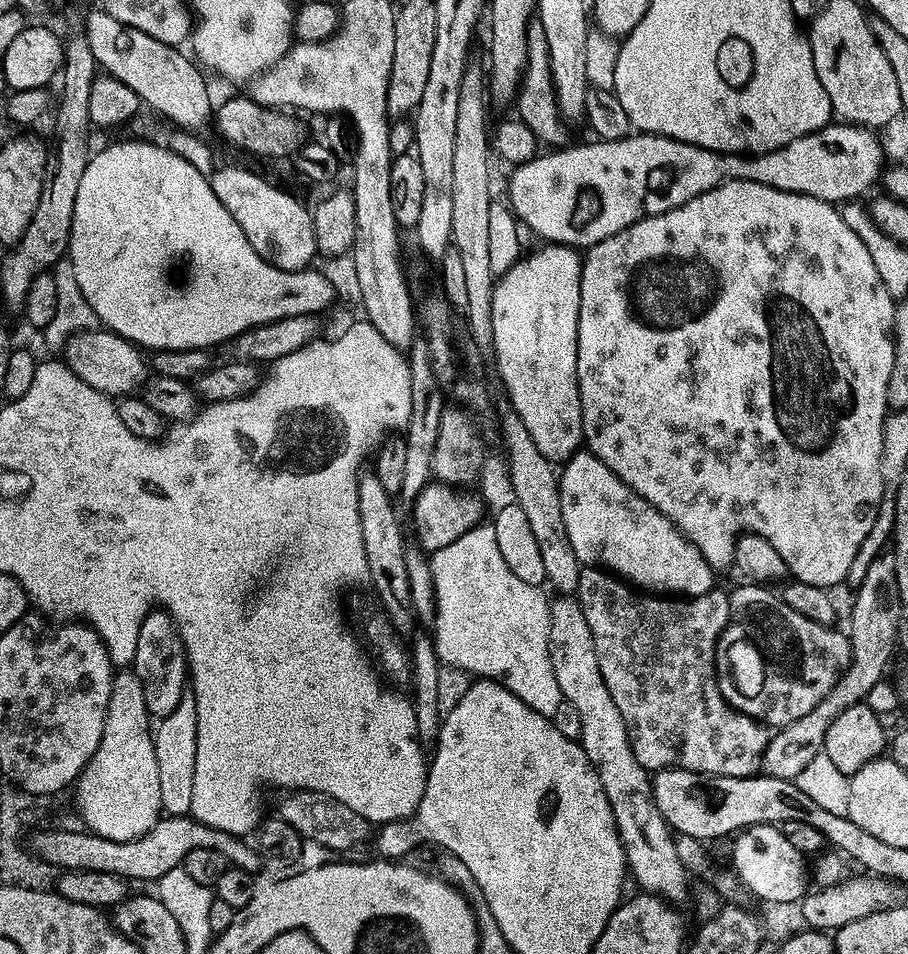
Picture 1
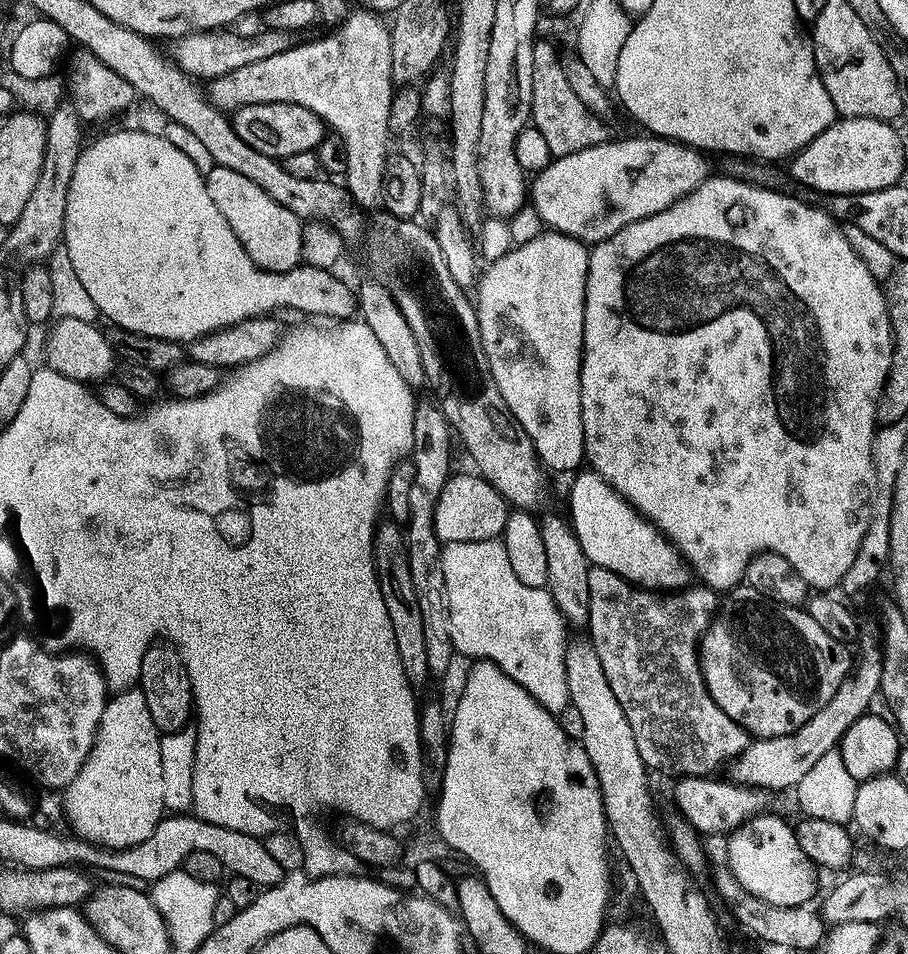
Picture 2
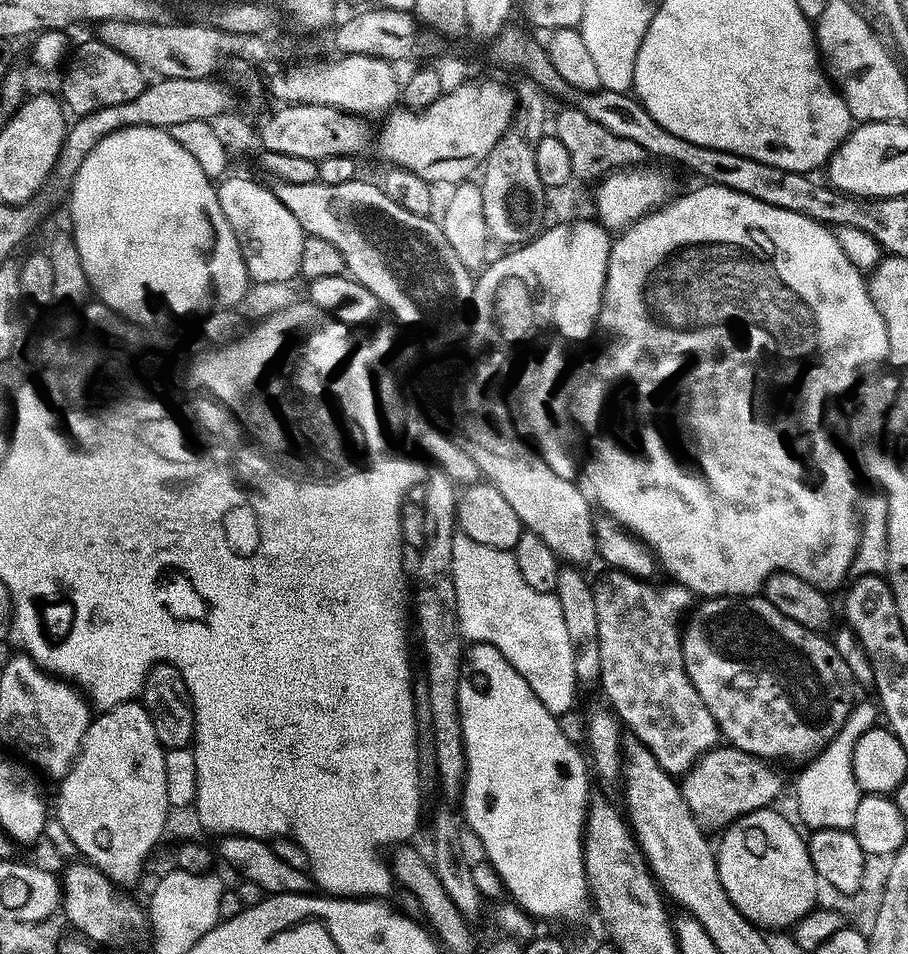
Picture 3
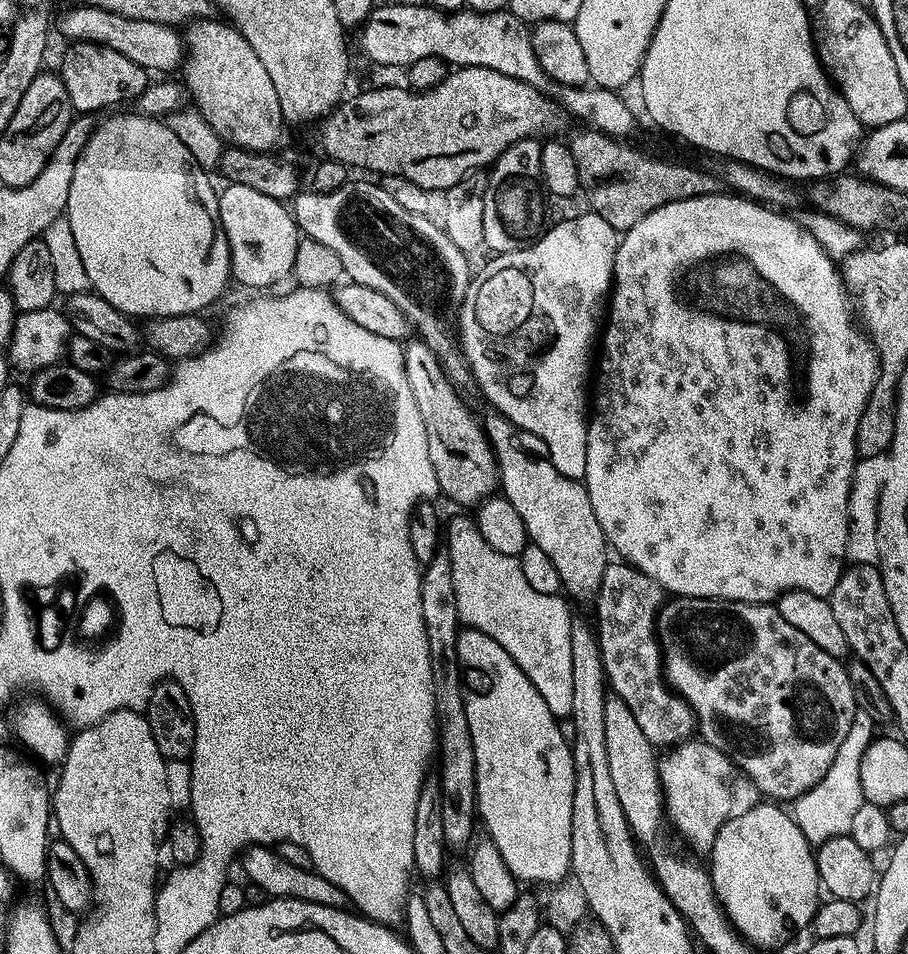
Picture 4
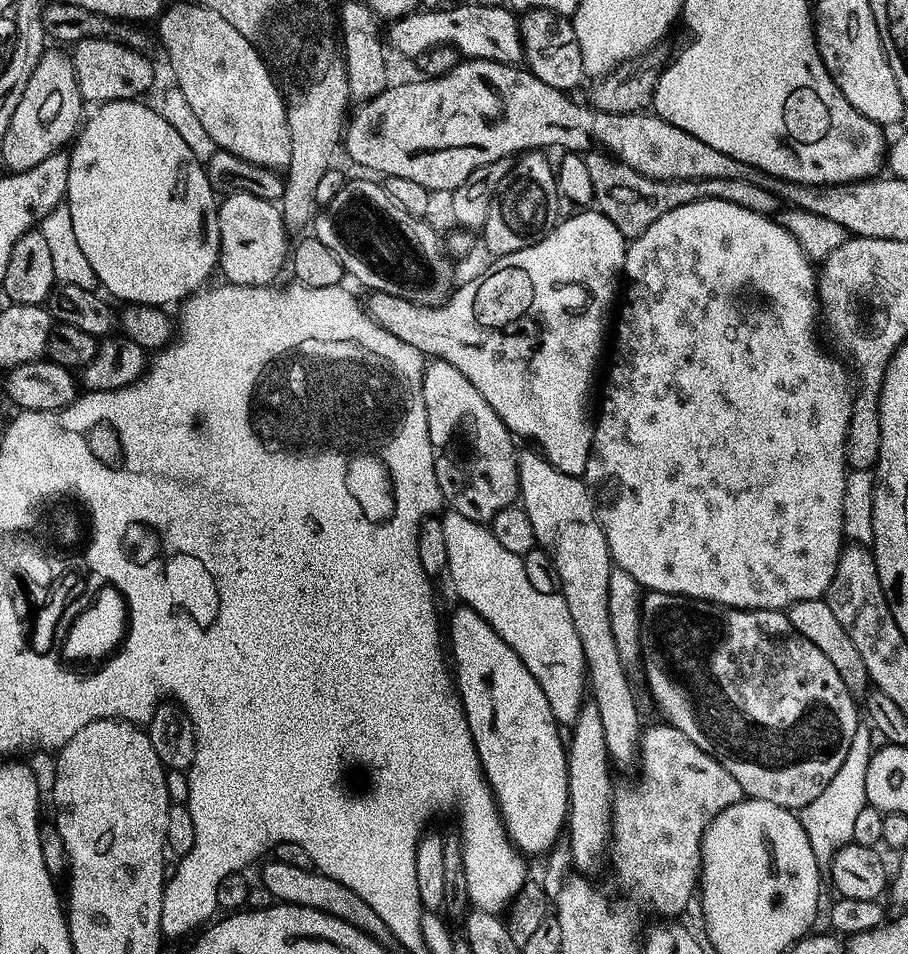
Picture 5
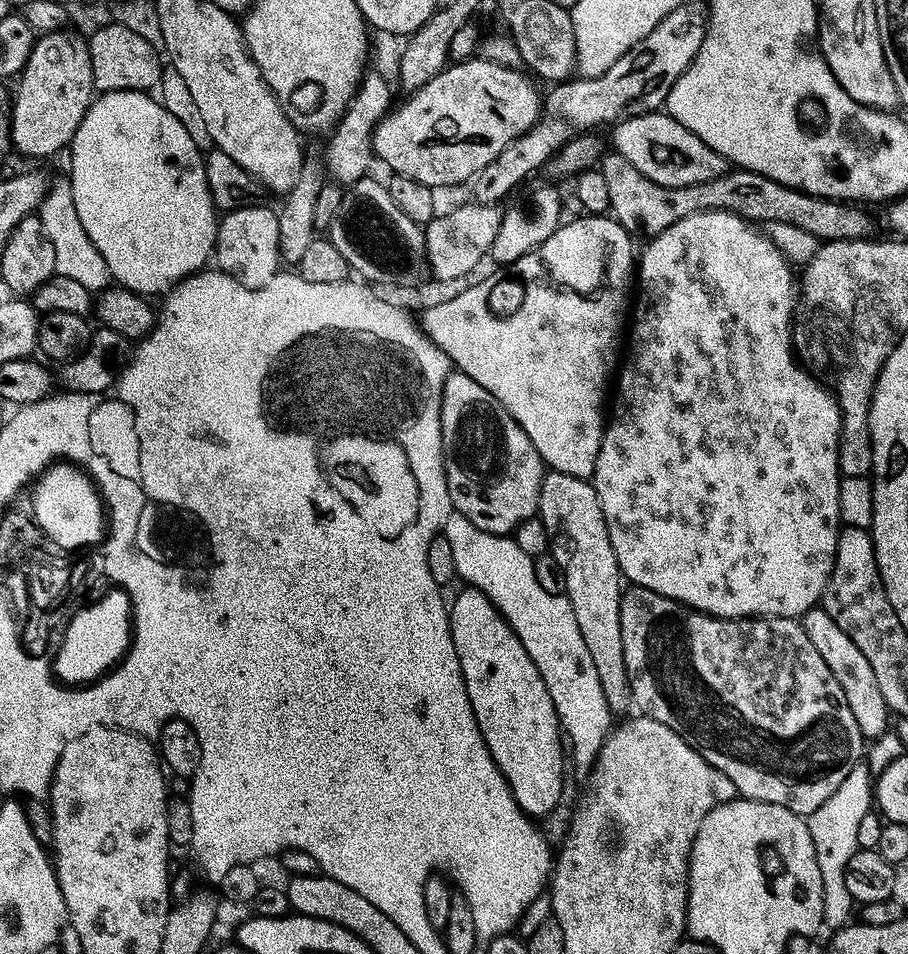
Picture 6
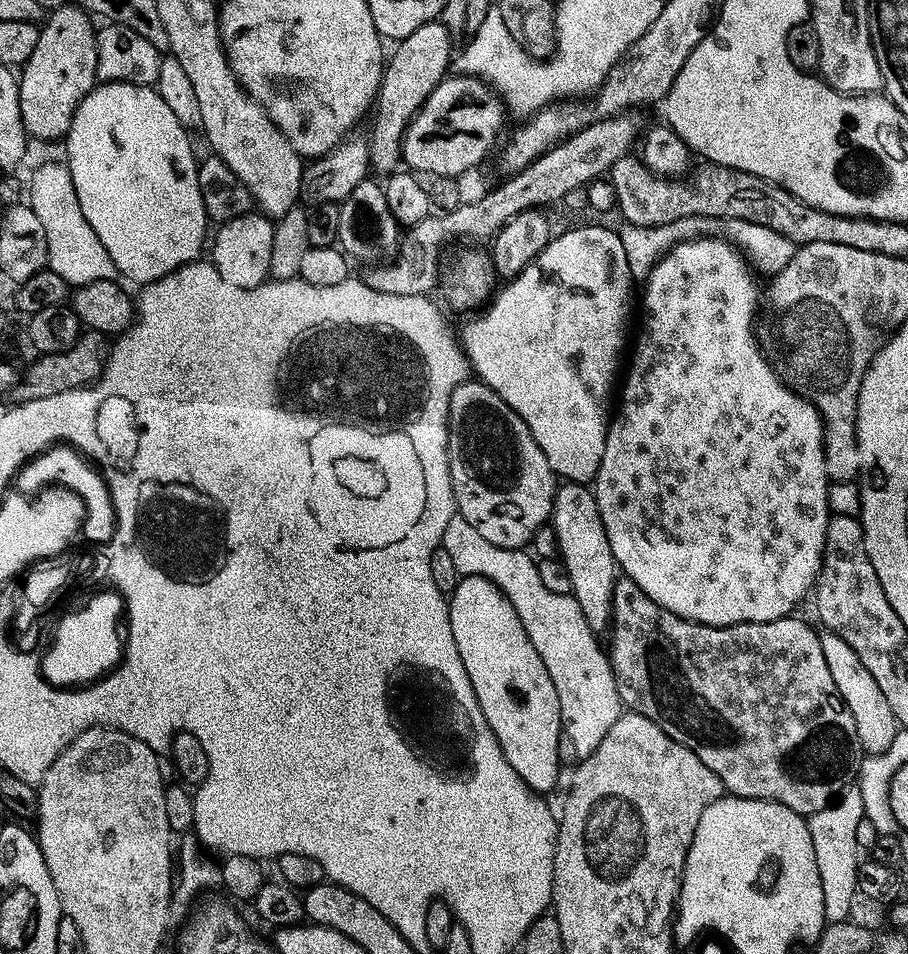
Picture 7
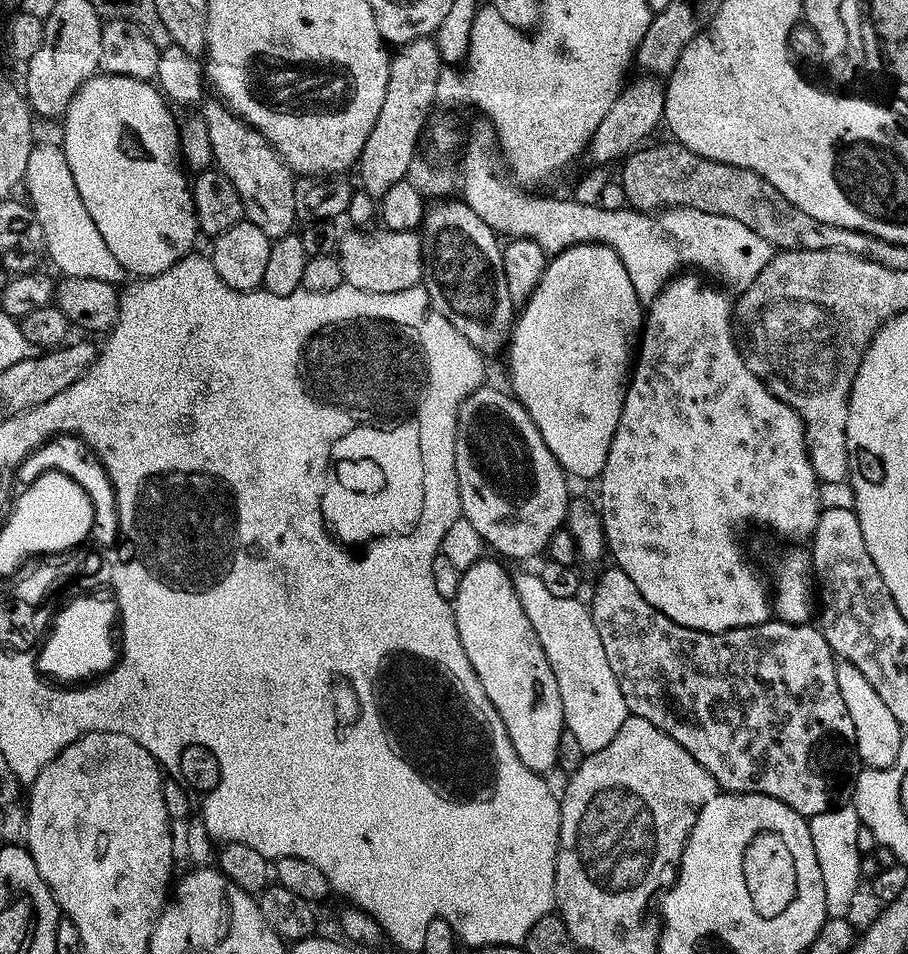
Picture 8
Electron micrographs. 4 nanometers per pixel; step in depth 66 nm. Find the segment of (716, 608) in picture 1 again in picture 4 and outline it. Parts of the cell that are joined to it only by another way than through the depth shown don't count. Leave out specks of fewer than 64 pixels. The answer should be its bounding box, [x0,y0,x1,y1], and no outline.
[594,562,697,746]

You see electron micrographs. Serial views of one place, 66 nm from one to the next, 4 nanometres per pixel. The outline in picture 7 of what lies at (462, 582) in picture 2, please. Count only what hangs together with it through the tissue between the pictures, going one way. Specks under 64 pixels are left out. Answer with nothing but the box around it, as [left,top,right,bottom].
[442,514,622,758]

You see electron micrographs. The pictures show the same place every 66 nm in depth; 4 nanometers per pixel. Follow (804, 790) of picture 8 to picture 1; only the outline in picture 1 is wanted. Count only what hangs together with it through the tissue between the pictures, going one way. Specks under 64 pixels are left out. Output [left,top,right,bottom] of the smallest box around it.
[716,582,851,730]

